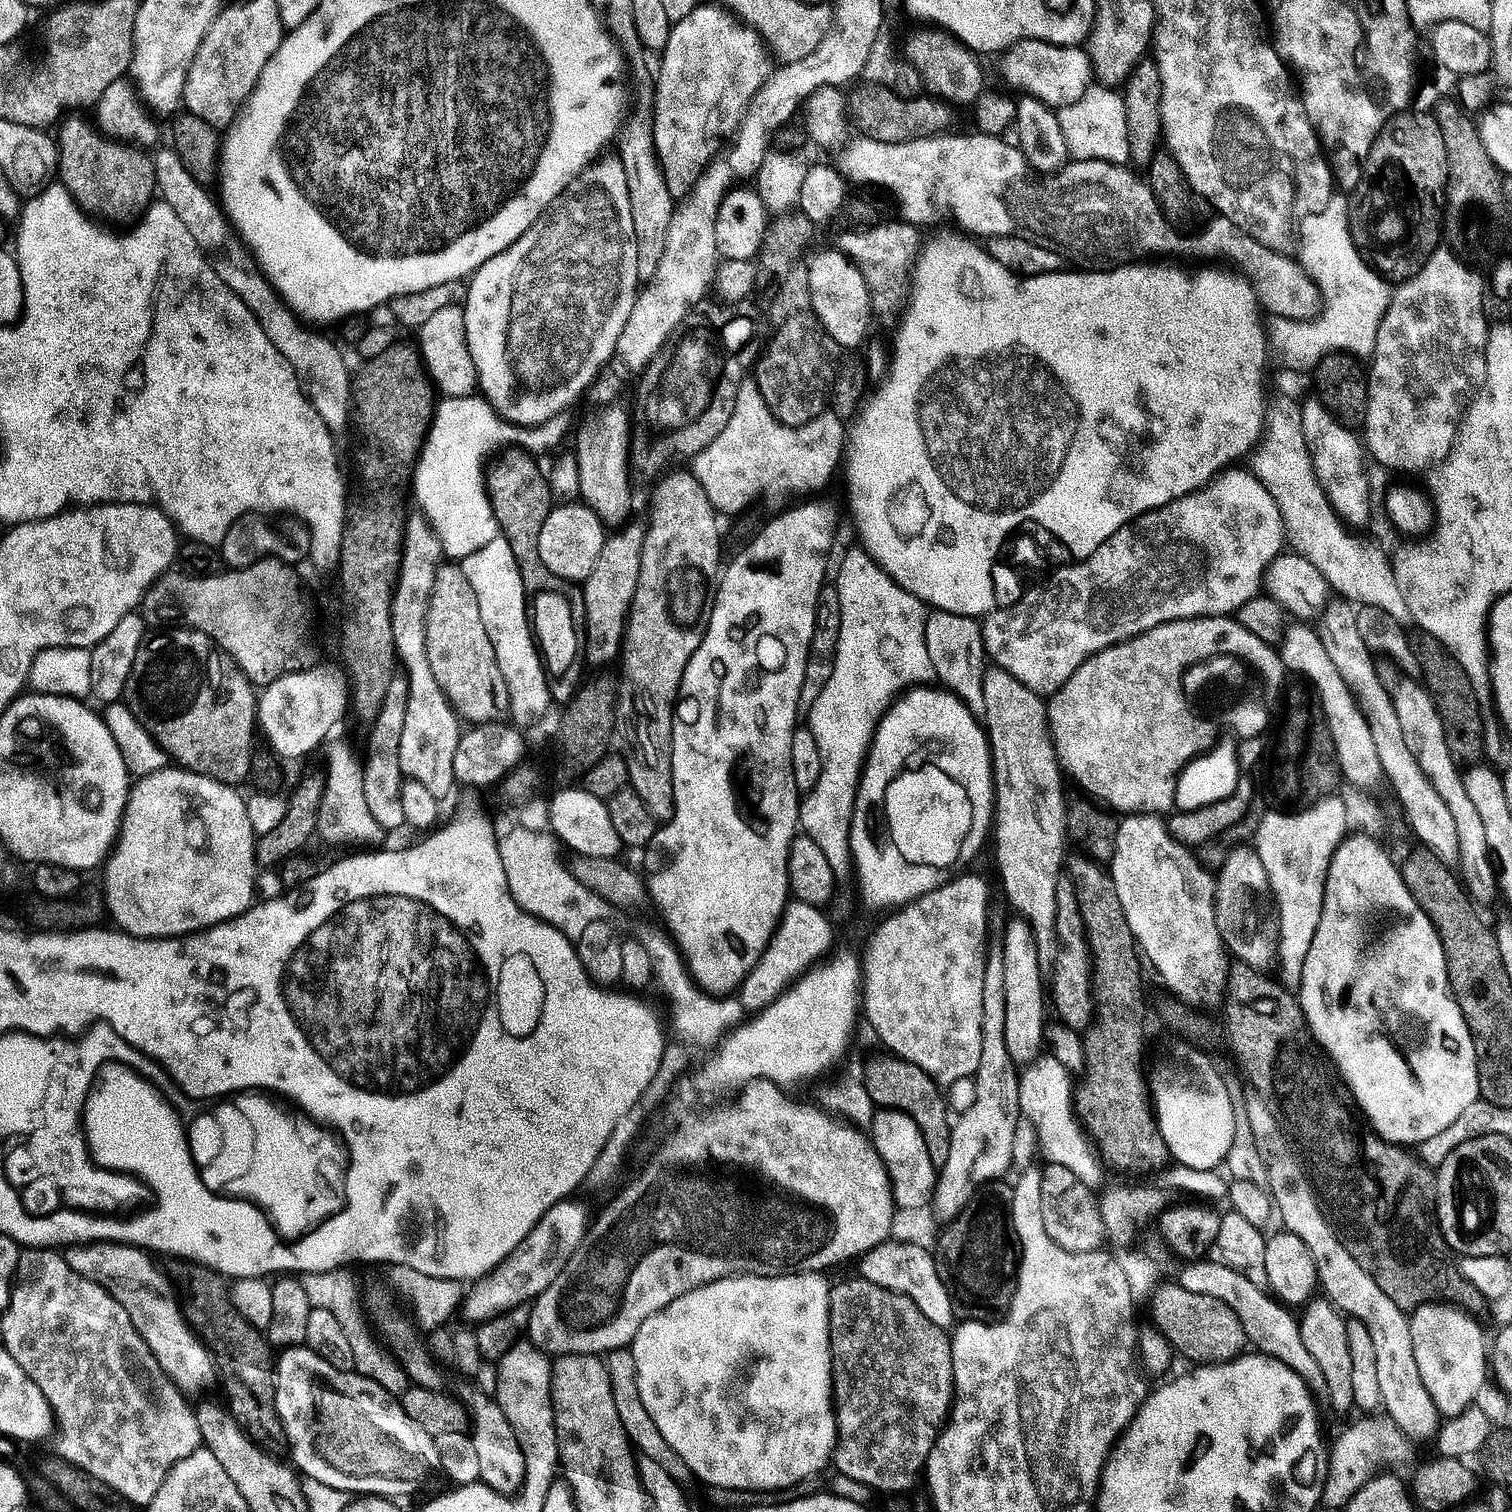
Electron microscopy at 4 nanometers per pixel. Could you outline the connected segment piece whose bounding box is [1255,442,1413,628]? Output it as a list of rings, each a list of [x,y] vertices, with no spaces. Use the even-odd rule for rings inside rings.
[[[1306,442],[1296,443],[1291,452],[1280,452],[1279,459],[1255,469],[1256,476],[1270,490],[1283,516],[1287,545],[1319,570],[1331,589],[1355,605],[1386,611],[1404,627],[1411,627],[1412,615],[1398,585],[1391,557],[1364,542],[1339,517],[1317,480],[1312,451]]]

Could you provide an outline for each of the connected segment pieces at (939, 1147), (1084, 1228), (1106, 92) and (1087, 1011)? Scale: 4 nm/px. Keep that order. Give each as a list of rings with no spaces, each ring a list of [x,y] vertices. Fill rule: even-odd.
[[[884,1054],[880,1062],[872,1062],[866,1068],[864,1083],[874,1105],[882,1110],[902,1112],[911,1117],[922,1130],[930,1150],[931,1160],[937,1168],[949,1161],[952,1141],[952,1118],[948,1116],[948,1106],[941,1094],[941,1087],[924,1070],[900,1057]]]
[[[1048,1164],[1043,1169],[1042,1218],[1046,1222],[1046,1232],[1062,1250],[1070,1254],[1094,1254],[1109,1243],[1106,1223],[1097,1193],[1078,1180],[1073,1171],[1063,1166]]]
[[[1093,84],[1082,99],[1061,109],[1058,118],[1075,161],[1104,161],[1120,167],[1131,161],[1124,97],[1115,89]]]
[[[1062,878],[1058,882],[1058,894],[1056,895],[1058,910],[1056,911],[1056,941],[1058,942],[1058,954],[1056,963],[1051,969],[1052,984],[1050,980],[1050,1000],[1056,1003],[1056,1012],[1059,1019],[1066,1027],[1084,1034],[1093,1025],[1097,1015],[1097,1003],[1093,1000],[1093,958],[1088,948],[1088,936],[1084,931],[1083,916],[1079,912],[1078,898],[1075,894],[1075,886],[1068,878]]]

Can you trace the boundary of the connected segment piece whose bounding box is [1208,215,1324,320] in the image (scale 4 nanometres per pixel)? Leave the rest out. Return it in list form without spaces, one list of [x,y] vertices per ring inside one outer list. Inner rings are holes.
[[[1217,215],[1208,224],[1208,252],[1212,256],[1224,255],[1233,260],[1235,267],[1252,282],[1256,295],[1260,297],[1263,311],[1269,317],[1281,320],[1314,320],[1324,306],[1320,287],[1307,270],[1291,256],[1283,256],[1250,238],[1234,222]]]

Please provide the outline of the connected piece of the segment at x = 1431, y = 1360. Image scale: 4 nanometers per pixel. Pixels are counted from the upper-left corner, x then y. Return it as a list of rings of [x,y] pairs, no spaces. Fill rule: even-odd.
[[[1452,1303],[1424,1305],[1410,1319],[1418,1368],[1431,1398],[1445,1419],[1463,1415],[1477,1399],[1476,1388],[1488,1366],[1488,1338],[1486,1342],[1481,1323]],[[1455,1358],[1464,1360],[1456,1364]]]

